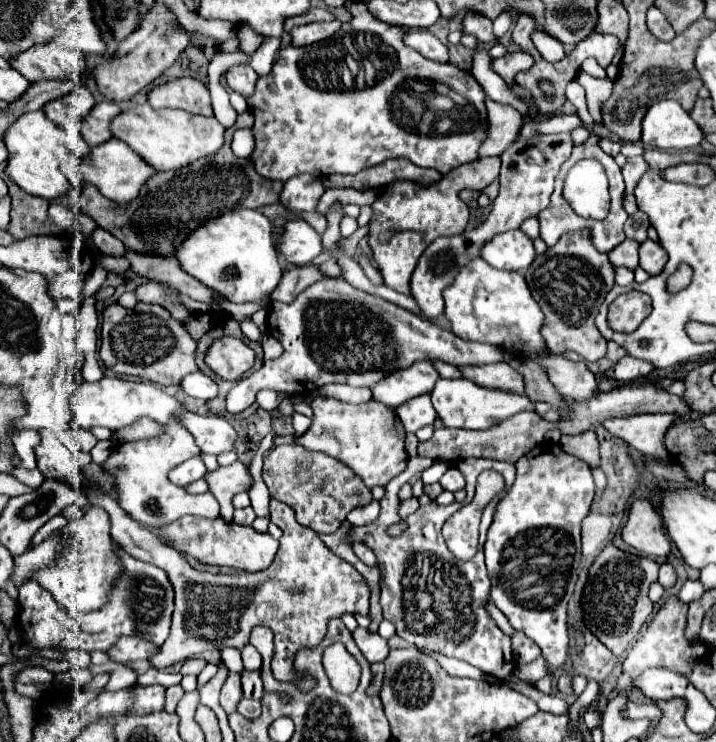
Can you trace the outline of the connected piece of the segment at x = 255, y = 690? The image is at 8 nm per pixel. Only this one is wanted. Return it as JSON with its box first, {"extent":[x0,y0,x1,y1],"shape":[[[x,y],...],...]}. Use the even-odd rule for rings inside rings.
{"extent":[242,671,266,701],"shape":[[[244,671],[242,673],[242,689],[244,689],[246,699],[258,699],[260,701],[266,693],[262,687],[260,671]]]}

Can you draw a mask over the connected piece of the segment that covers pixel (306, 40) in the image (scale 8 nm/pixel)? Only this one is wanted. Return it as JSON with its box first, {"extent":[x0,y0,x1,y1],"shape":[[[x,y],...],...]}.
{"extent":[292,19,342,47],"shape":[[[334,19],[330,23],[308,23],[308,25],[302,25],[302,27],[294,27],[292,29],[292,45],[304,47],[304,45],[316,43],[320,39],[328,39],[340,27],[342,27],[342,23],[338,19]]]}

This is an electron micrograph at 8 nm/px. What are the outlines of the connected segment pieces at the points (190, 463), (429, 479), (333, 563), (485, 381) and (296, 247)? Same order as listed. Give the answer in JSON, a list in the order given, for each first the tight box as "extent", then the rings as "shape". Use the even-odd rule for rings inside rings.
[{"extent":[168,457,206,487],"shape":[[[192,457],[192,459],[180,463],[178,467],[174,467],[168,477],[170,477],[172,483],[176,483],[178,487],[186,487],[186,485],[190,485],[190,483],[202,479],[204,473],[206,473],[206,465],[202,463],[202,459],[200,459],[200,457]]]},{"extent":[420,463,448,485],"shape":[[[434,463],[430,469],[426,469],[426,471],[420,475],[420,479],[422,479],[424,485],[426,485],[426,483],[434,483],[434,481],[438,481],[438,479],[444,475],[446,469],[448,469],[448,463]]]},{"extent":[36,429,370,689],"shape":[[[38,429],[38,433],[40,445],[36,447],[36,459],[42,475],[46,479],[62,479],[72,487],[78,487],[80,491],[86,489],[90,505],[102,507],[110,515],[110,535],[114,543],[118,543],[132,557],[164,569],[174,587],[176,595],[170,637],[154,655],[154,667],[166,669],[204,651],[222,651],[226,647],[242,649],[250,639],[252,627],[264,625],[270,627],[274,633],[274,655],[271,663],[274,677],[278,681],[296,681],[298,687],[310,689],[314,679],[300,677],[292,669],[294,653],[302,647],[314,647],[316,643],[320,643],[332,617],[340,617],[344,613],[368,617],[370,591],[364,577],[348,561],[334,555],[320,541],[316,531],[296,523],[296,517],[292,515],[292,509],[288,505],[276,499],[270,501],[270,519],[282,529],[282,537],[280,549],[268,569],[242,575],[202,573],[192,569],[176,549],[160,543],[160,539],[152,531],[140,527],[138,523],[132,523],[132,519],[128,519],[128,515],[124,515],[124,511],[118,507],[116,499],[104,495],[104,491],[100,491],[98,485],[90,483],[80,469],[70,471],[72,455],[68,447],[56,439],[54,433],[50,433],[48,429]]]},{"extent":[460,363,524,393],"shape":[[[492,363],[488,367],[460,367],[462,375],[486,389],[524,393],[524,377],[508,363]]]},{"extent":[278,221,322,265],"shape":[[[288,221],[286,231],[280,237],[278,251],[292,265],[310,265],[322,251],[320,235],[306,221]]]}]

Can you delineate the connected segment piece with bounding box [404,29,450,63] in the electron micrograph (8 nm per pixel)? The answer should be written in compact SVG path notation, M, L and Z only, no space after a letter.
M408 29L404 43L408 43L412 49L422 53L424 57L438 61L438 63L448 63L448 47L440 43L428 29Z

